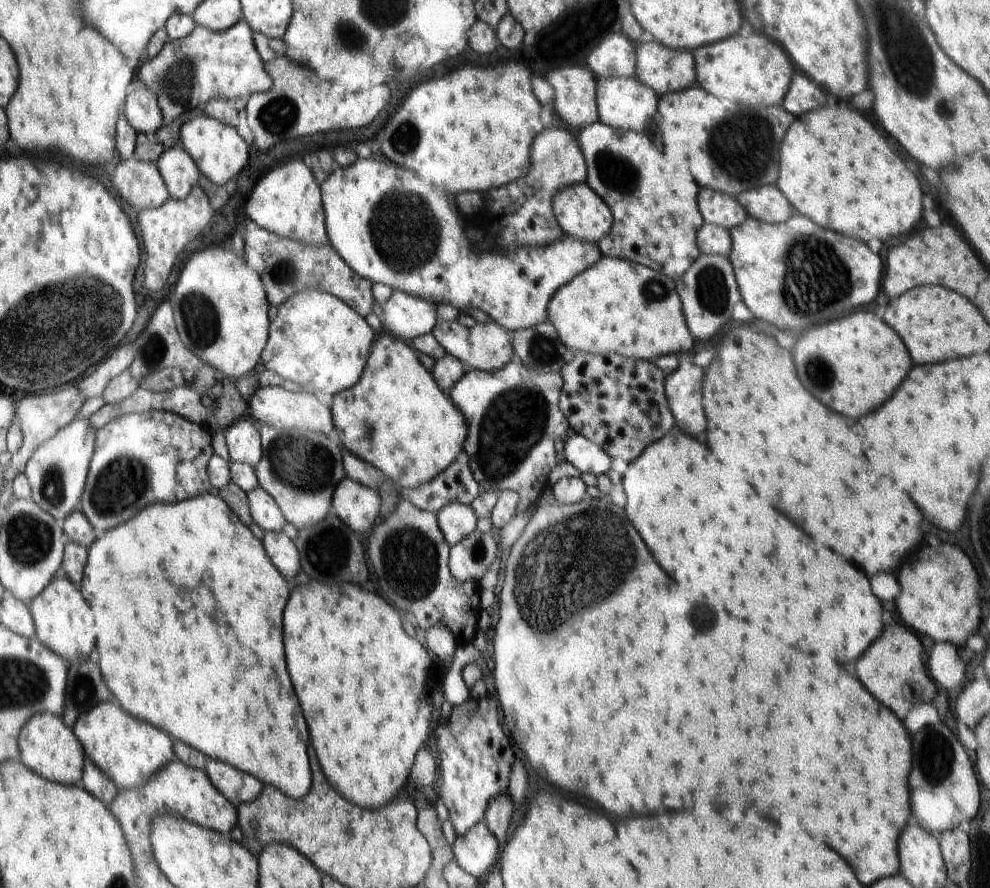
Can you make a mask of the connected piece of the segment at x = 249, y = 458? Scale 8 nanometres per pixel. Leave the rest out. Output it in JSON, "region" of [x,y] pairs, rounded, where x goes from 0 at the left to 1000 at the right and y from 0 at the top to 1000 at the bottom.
{"region":[[[251,467],[227,482],[227,497],[234,519],[252,523],[257,529],[265,516],[262,480]]]}

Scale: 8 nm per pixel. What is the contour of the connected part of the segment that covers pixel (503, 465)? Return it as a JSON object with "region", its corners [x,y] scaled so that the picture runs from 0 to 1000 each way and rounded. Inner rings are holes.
{"region":[[[523,403],[505,417],[489,419],[472,413],[467,426],[458,432],[454,449],[469,467],[473,489],[468,502],[472,511],[479,541],[487,548],[504,552],[516,552],[524,556],[524,566],[520,581],[531,578],[533,570],[548,556],[547,550],[556,547],[554,533],[562,525],[562,502],[560,499],[570,493],[575,480],[574,473],[565,461],[565,446],[568,439],[569,423],[564,420],[543,420],[529,412]]]}

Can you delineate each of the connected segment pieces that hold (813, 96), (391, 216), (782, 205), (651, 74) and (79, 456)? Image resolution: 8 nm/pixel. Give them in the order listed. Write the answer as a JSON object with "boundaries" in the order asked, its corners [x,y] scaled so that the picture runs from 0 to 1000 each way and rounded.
{"boundaries":[[[[802,83],[796,101],[798,104],[792,110],[790,119],[802,131],[808,131],[820,122],[832,122],[834,117],[832,101],[826,95],[822,95],[820,90],[814,90],[814,86],[810,83]]],[[[366,173],[354,187],[339,186],[322,211],[333,277],[362,311],[377,319],[385,318],[400,328],[420,332],[436,342],[455,342],[463,349],[469,345],[487,349],[511,372],[530,370],[554,360],[553,347],[557,332],[604,295],[608,287],[602,274],[572,264],[566,271],[551,278],[523,278],[512,283],[497,278],[477,279],[469,266],[471,248],[467,247],[470,243],[459,231],[459,224],[457,226],[451,221],[448,209],[440,209],[430,200],[424,200],[420,193],[410,191],[394,180],[384,182]]],[[[784,208],[767,209],[753,214],[743,222],[756,243],[775,251],[794,250],[802,234]]],[[[661,45],[643,47],[641,60],[642,88],[665,108],[690,102],[704,92],[698,57],[680,55]]],[[[77,471],[41,500],[28,517],[23,533],[29,541],[30,562],[47,578],[65,584],[81,570],[91,517],[97,500],[96,486],[89,472]]]]}

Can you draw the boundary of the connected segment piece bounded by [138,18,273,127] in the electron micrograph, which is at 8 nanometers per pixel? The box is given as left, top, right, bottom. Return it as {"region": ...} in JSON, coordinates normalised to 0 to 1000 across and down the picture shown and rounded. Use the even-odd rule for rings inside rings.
{"region":[[[245,20],[226,36],[218,36],[198,28],[188,43],[171,45],[154,68],[147,69],[147,72],[140,75],[139,89],[148,95],[158,107],[164,127],[164,143],[172,142],[189,124],[200,122],[202,118],[208,119],[214,111],[226,110],[230,115],[235,115],[235,111],[255,105],[269,104],[275,99],[275,87],[268,80],[268,71],[257,52],[256,38],[253,28]]]}

